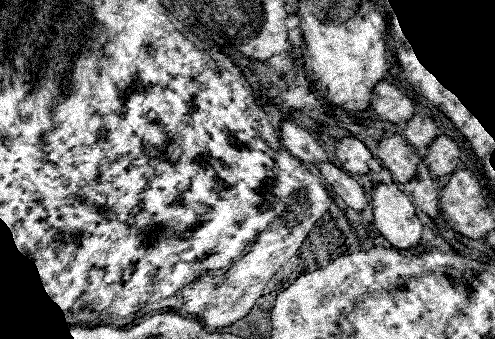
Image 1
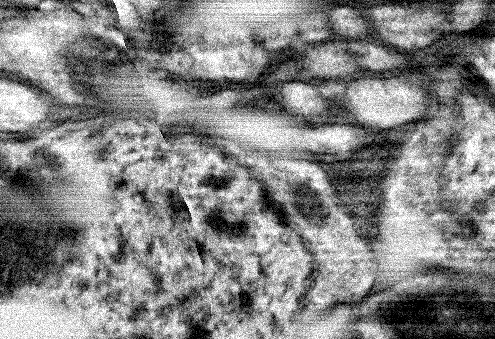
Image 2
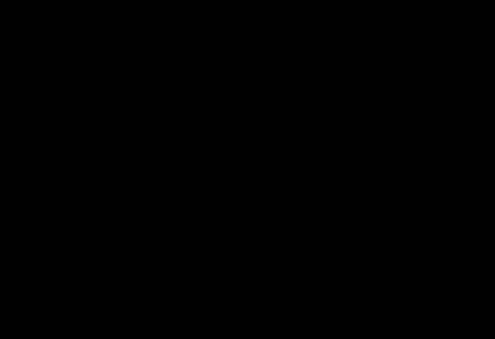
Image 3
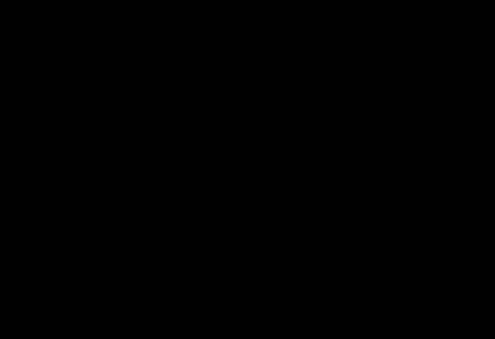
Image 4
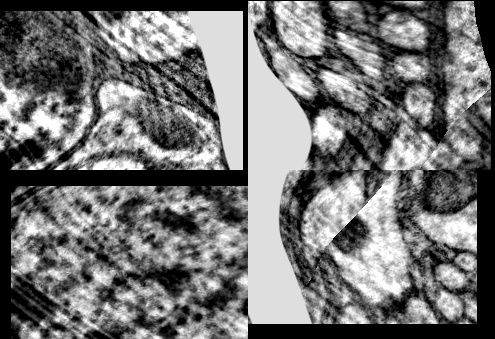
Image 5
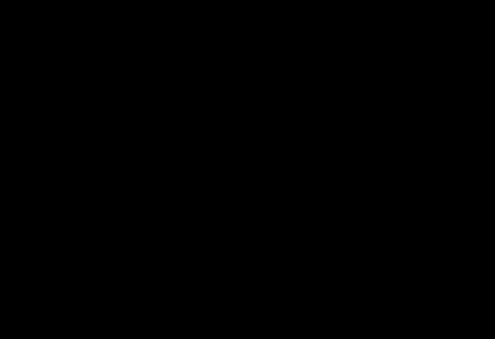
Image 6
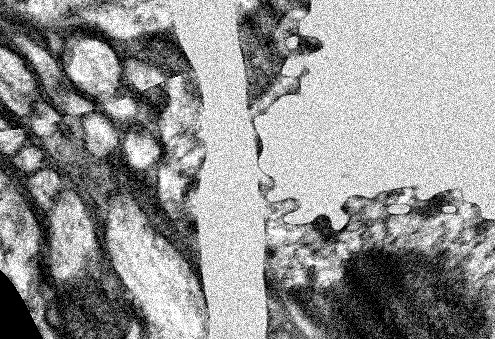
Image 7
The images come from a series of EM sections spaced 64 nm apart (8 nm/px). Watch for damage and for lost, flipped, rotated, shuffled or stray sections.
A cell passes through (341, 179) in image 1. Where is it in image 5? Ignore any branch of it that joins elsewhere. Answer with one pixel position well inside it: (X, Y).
(286, 69)

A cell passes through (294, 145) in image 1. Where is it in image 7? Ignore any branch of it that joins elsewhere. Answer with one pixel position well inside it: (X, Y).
(143, 151)

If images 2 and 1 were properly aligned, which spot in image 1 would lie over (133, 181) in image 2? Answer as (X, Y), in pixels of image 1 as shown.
(151, 102)

